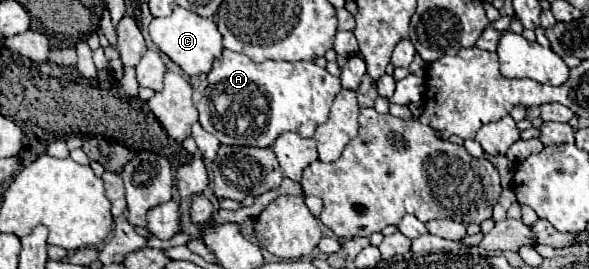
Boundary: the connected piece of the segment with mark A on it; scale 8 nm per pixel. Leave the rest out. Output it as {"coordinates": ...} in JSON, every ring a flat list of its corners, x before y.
{"coordinates":[[224,50,220,58,214,60,212,72,200,82,194,90,194,106,200,114,200,124,214,134,222,144,236,146,272,146,282,132,296,132,304,138,314,136,316,128,326,122,334,96,340,90,340,78,332,76,326,68,320,68,316,62,272,62,262,64,252,62,246,54]]}

